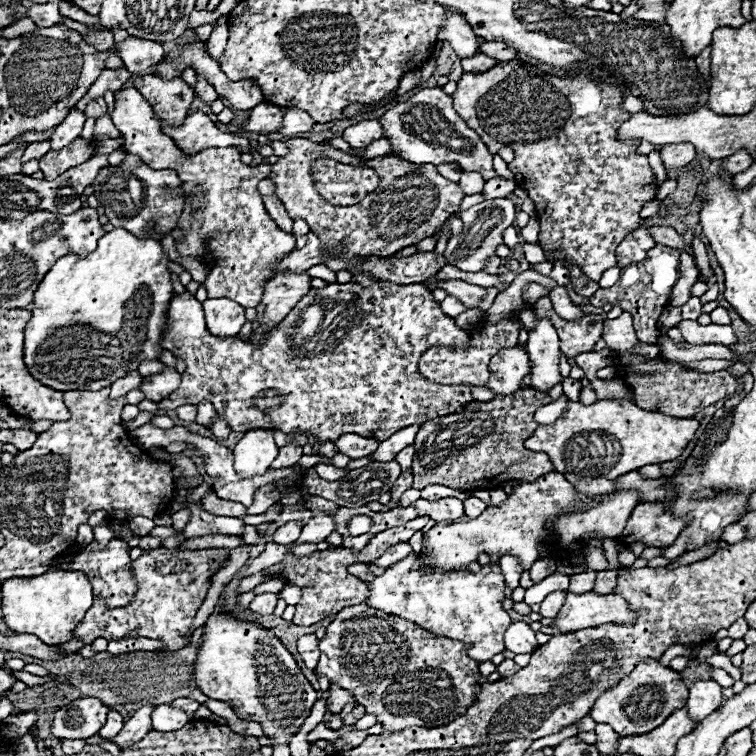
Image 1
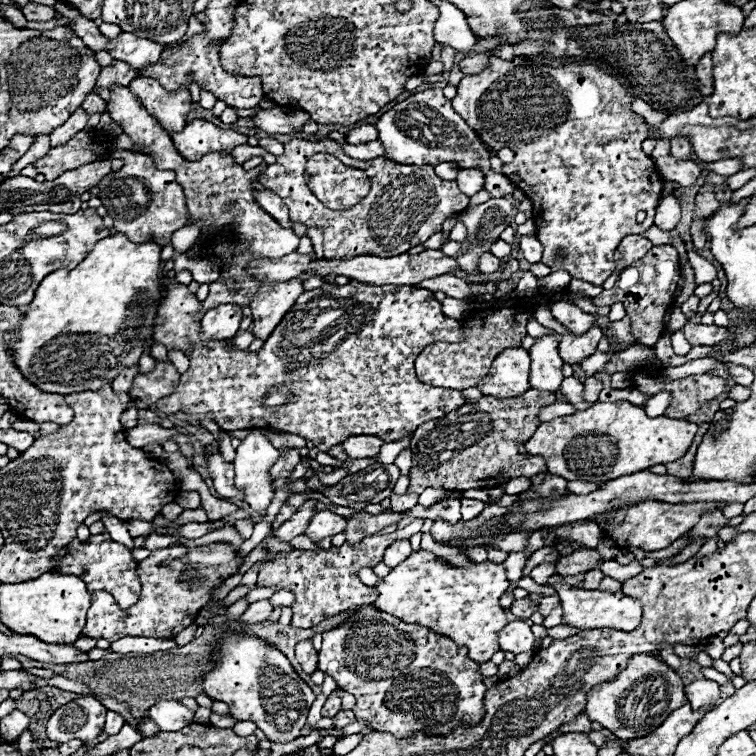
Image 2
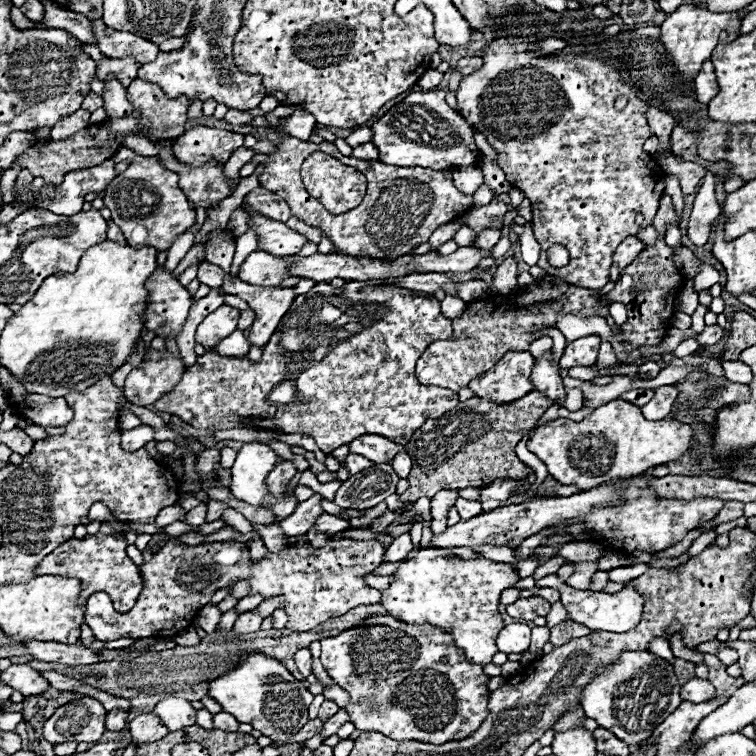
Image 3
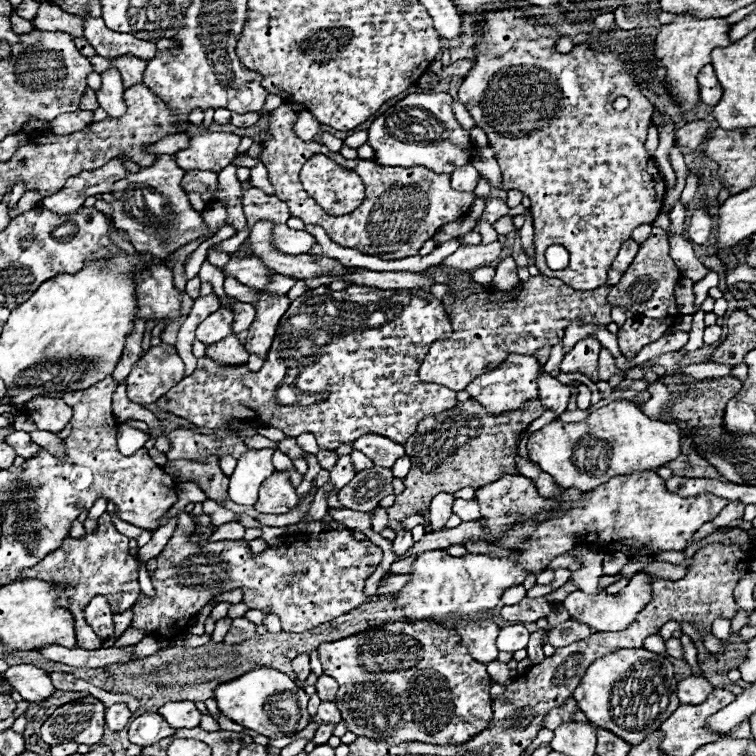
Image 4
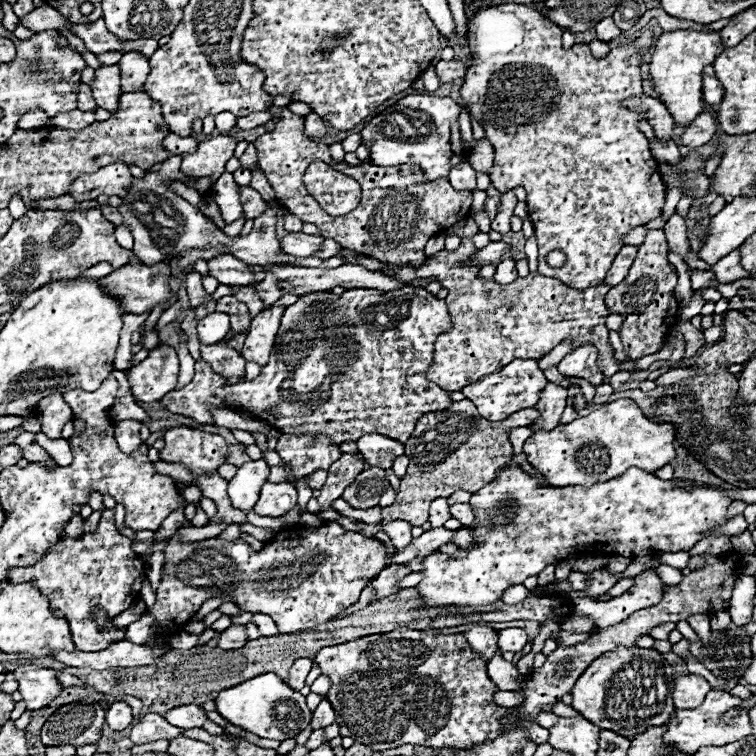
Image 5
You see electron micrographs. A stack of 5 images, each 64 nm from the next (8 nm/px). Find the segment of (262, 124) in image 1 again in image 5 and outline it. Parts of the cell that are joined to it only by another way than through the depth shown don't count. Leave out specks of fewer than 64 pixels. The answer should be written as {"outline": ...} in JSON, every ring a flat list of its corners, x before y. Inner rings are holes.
{"outline":[[314,112,304,116,304,134,308,138,324,138,324,134,326,134,324,120,320,116,316,116]]}

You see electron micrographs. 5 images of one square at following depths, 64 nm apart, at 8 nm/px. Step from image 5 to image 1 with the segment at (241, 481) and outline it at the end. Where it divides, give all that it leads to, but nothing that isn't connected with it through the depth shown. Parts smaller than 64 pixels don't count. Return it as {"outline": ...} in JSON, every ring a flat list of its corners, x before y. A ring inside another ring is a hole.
{"outline":[[248,430,234,446,234,468,242,478,264,474,276,456,278,446,274,442,274,430],[262,486,254,494,254,504,248,508,248,514,262,514,272,504,276,504,282,498,282,494,274,486]]}

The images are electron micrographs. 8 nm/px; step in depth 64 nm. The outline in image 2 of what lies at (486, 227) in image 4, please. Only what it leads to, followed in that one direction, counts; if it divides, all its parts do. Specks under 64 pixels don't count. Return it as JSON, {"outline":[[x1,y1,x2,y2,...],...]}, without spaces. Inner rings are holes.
{"outline":[[484,254,482,256,482,260,480,260,480,266,478,266,478,270,482,272,482,274,494,274,498,268,500,268,500,260,494,256,494,254]]}

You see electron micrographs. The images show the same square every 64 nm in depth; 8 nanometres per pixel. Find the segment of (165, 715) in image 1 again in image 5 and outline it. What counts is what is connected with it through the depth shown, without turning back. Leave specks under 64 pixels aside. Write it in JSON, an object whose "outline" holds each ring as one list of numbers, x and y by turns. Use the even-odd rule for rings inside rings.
{"outline":[[184,704,184,706,176,706,166,710,164,716,172,726,178,728,202,728,202,724,208,720,206,714,196,706,196,704]]}

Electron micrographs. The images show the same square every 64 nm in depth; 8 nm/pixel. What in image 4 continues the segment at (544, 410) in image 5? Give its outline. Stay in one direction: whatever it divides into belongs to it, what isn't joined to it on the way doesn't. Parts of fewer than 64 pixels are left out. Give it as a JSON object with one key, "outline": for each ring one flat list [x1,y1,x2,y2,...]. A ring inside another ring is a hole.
{"outline":[[540,370,540,376,538,376,538,394,540,394,542,404,548,410,554,410,560,416,566,410,566,406,568,406,570,386,560,384,554,376,550,376,544,370]]}

